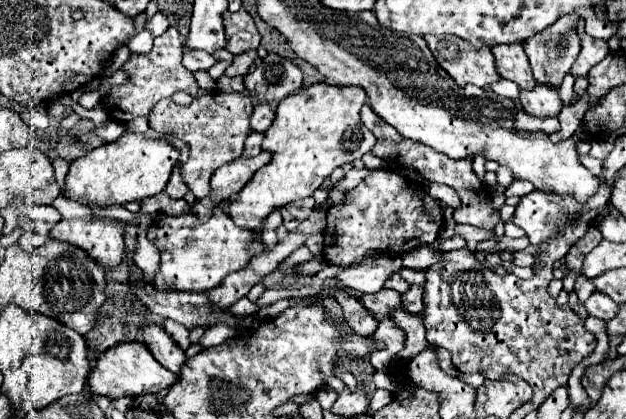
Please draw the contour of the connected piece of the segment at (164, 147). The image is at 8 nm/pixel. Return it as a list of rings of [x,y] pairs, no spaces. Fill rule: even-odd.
[[[126,131],[114,143],[104,143],[88,155],[72,161],[66,175],[64,195],[86,205],[124,205],[128,201],[140,201],[164,191],[170,179],[172,167],[180,159],[180,149],[176,149],[168,139],[146,139],[142,133]]]

